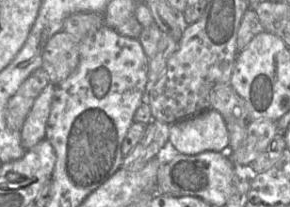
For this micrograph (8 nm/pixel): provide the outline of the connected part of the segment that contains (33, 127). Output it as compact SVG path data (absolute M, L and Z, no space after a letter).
M48 83L35 99L21 131L21 145L29 150L45 139L46 125L50 114L55 85Z

